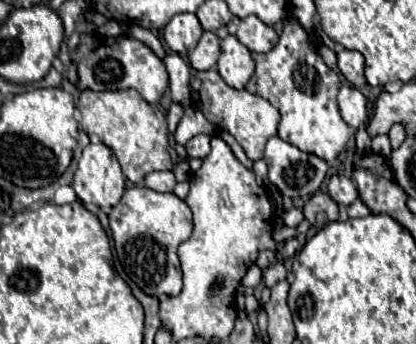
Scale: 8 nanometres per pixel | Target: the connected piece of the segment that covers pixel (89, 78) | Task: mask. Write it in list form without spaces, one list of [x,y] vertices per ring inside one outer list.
[[[82,34],[80,48],[74,50],[74,62],[78,66],[78,86],[90,90],[128,90],[134,88],[148,104],[158,104],[168,86],[168,74],[162,60],[138,40],[128,36],[106,38],[100,34]]]

